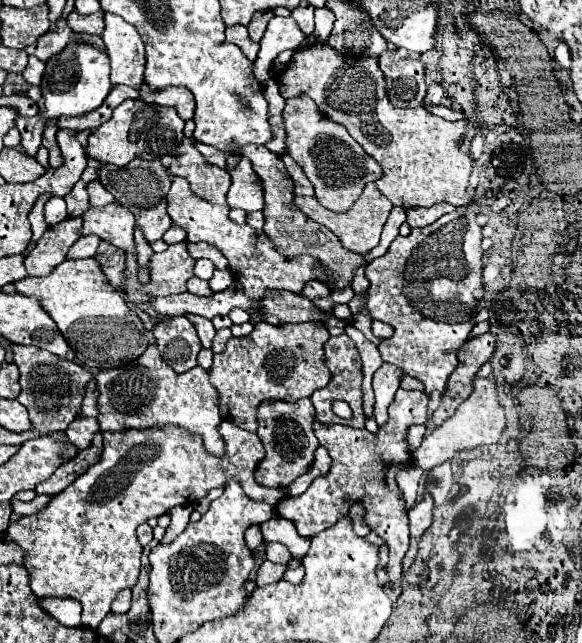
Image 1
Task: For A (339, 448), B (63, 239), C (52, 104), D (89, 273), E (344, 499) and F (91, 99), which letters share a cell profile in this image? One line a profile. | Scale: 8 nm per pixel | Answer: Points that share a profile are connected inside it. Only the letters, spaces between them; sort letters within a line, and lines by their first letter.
A E
B
C F
D

